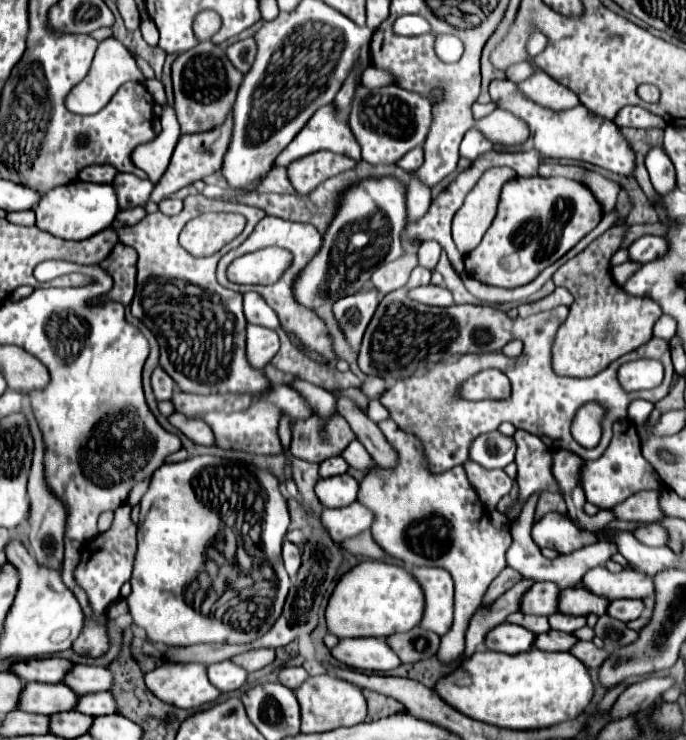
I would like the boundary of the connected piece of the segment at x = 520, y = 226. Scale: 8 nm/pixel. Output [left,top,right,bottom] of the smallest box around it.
[465,177,603,287]

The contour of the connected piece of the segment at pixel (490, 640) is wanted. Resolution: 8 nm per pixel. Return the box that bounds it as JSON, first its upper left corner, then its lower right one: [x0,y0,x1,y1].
[485,623,535,653]

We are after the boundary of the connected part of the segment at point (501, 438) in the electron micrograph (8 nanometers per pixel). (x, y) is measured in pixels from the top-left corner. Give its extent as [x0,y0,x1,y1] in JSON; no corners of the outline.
[469,431,515,469]

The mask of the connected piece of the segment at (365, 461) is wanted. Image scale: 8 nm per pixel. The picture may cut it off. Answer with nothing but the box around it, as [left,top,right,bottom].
[341,441,375,471]

